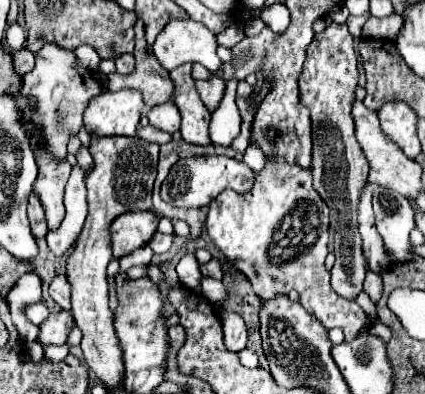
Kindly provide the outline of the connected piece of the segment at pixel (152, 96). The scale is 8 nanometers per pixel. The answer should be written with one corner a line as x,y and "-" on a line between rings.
140,19
136,21
134,57
136,57
136,71
130,75
112,73
106,81
106,89
108,91
120,91
120,89
132,87
132,89
142,93
142,99
148,107
162,105
162,103
170,101
170,89
174,85
170,85
168,71
162,69
162,65
158,63
158,59
152,53
152,47
146,43
144,23

